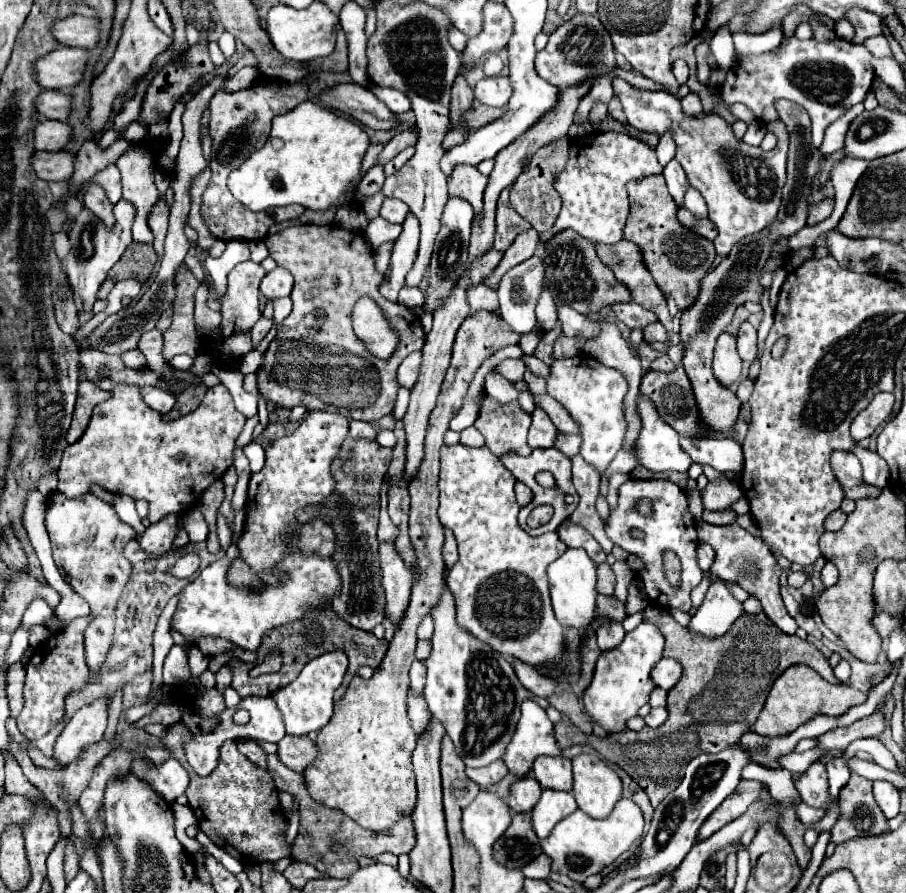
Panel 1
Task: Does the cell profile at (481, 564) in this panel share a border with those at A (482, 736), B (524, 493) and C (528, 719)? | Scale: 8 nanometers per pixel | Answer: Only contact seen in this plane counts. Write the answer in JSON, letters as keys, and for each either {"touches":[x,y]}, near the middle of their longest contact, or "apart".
{"A":{"touches":[468,630]},"B":{"touches":[515,495]},"C":"apart"}

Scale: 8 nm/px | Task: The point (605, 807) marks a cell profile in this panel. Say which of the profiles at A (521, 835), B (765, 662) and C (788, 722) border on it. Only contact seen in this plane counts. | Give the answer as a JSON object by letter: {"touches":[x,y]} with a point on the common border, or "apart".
{"A":"apart","B":{"touches":[602,758]},"C":"apart"}

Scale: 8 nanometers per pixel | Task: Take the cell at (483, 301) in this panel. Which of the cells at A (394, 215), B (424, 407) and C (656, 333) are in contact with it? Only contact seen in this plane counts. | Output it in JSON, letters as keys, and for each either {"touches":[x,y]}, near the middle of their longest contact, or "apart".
{"A":"apart","B":{"touches":[466,298]},"C":"apart"}

